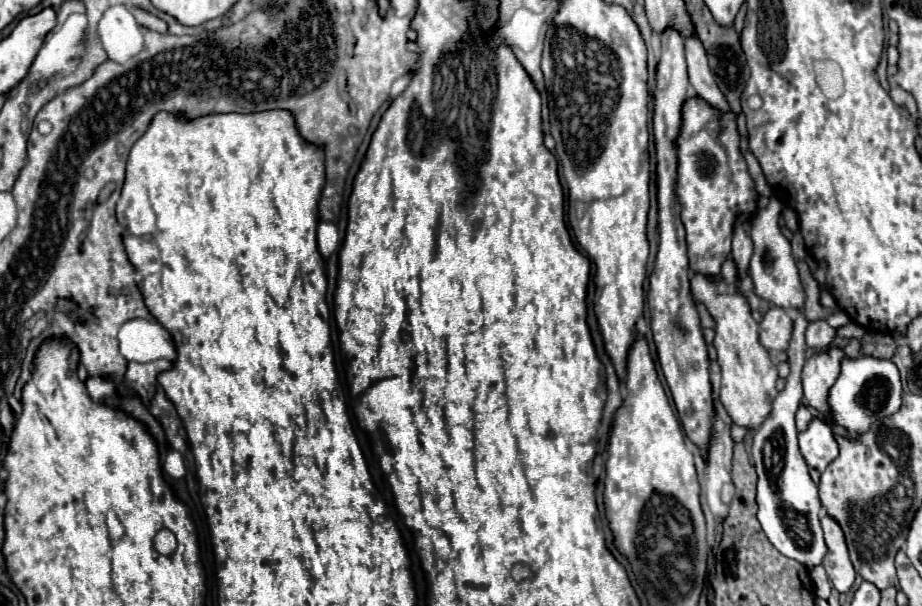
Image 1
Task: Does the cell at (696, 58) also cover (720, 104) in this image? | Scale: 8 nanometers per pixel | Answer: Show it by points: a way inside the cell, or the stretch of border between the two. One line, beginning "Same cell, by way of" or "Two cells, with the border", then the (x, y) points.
Same cell, by way of (701, 86)

